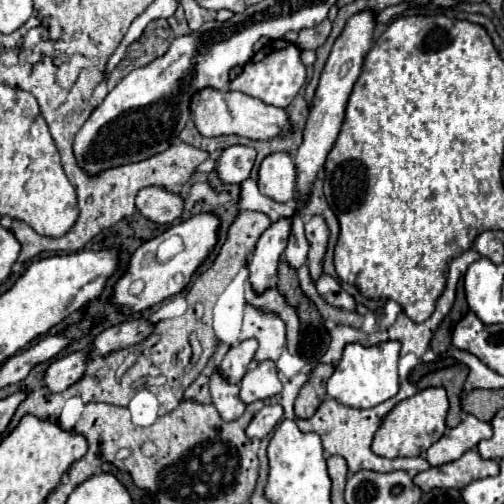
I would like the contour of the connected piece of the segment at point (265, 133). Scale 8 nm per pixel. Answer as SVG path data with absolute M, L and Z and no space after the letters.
M204 88L192 96L192 102L188 104L196 130L206 136L206 138L216 138L216 136L226 136L226 134L236 134L252 140L270 140L278 134L282 134L286 128L290 128L288 116L282 108L268 106L252 96L246 96L242 92L232 92L232 90L212 90Z

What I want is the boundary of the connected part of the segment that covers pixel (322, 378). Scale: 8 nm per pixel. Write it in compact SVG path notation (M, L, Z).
M318 364L312 370L310 380L302 386L296 404L294 404L294 412L298 418L312 418L314 412L318 410L318 406L322 404L322 400L326 398L326 380L332 376L334 366L332 364Z

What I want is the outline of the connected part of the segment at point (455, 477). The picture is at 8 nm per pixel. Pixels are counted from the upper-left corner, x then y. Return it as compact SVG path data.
M468 450L462 458L430 468L426 472L420 472L414 476L414 484L422 488L422 492L428 492L432 488L464 488L472 480L496 476L500 472L498 464L494 460L482 460L478 450Z

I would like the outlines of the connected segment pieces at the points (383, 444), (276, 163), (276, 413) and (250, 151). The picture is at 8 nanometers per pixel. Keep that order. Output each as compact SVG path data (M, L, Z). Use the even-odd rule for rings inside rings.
M426 388L420 390L416 396L400 402L380 424L372 452L384 458L398 458L398 456L420 456L426 452L434 442L442 438L446 432L446 414L448 414L448 398L444 388Z
M276 152L264 158L258 172L258 188L276 202L288 202L296 196L296 164L290 154Z
M266 404L250 422L250 426L246 428L246 436L248 438L258 438L262 440L264 436L268 436L276 424L282 418L282 406L280 404Z
M230 146L218 158L216 172L224 182L240 184L250 176L256 162L256 154L258 152L252 146Z

